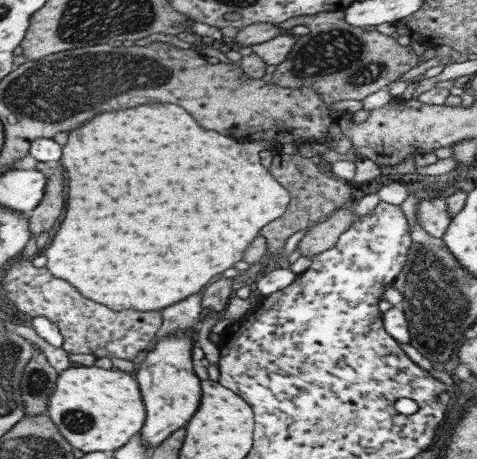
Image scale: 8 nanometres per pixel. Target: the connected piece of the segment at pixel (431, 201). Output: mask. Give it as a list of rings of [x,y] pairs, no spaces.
[[[436,195],[433,198],[422,198],[416,206],[416,224],[424,228],[428,235],[441,238],[450,223],[446,195]]]

